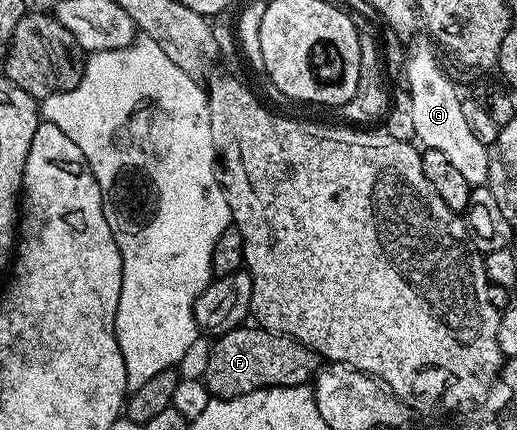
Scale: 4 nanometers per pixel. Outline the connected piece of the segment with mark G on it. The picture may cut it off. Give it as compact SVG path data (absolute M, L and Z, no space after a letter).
M423 42L417 43L407 58L407 86L411 89L411 126L420 138L418 141L426 149L442 152L454 164L457 172L469 180L472 188L484 185L489 168L489 147L473 136L465 121L461 94L455 91L450 76L439 67L434 52Z

